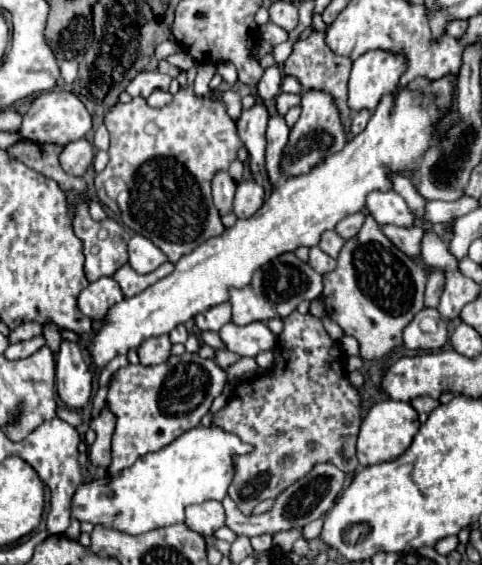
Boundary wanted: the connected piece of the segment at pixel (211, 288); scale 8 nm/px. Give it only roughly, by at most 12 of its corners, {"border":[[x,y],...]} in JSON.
{"border":[[451,84],[385,94],[367,128],[251,218],[113,304],[105,368],[227,302],[231,286],[391,190],[433,142]]}

